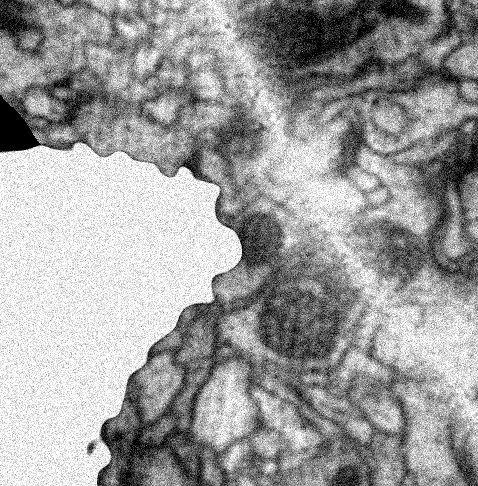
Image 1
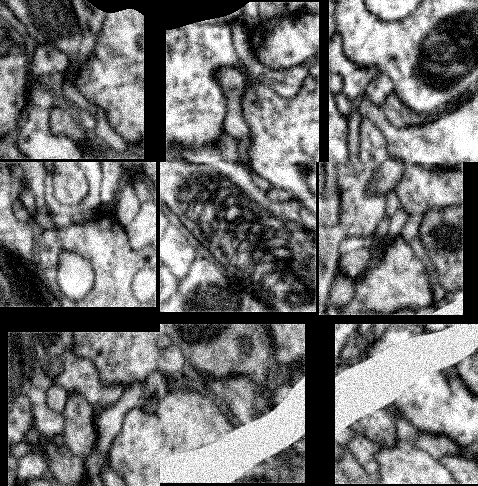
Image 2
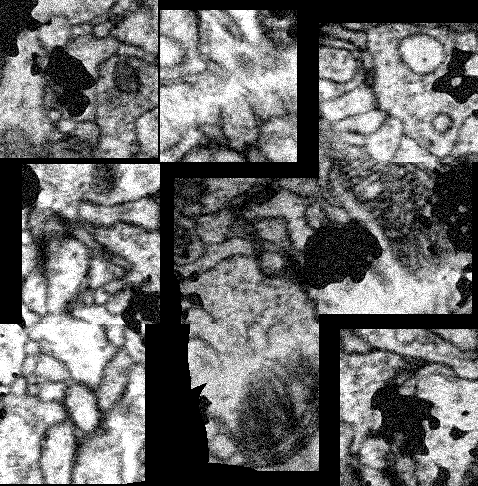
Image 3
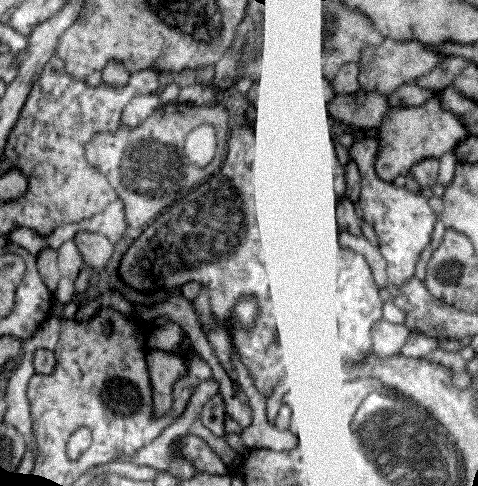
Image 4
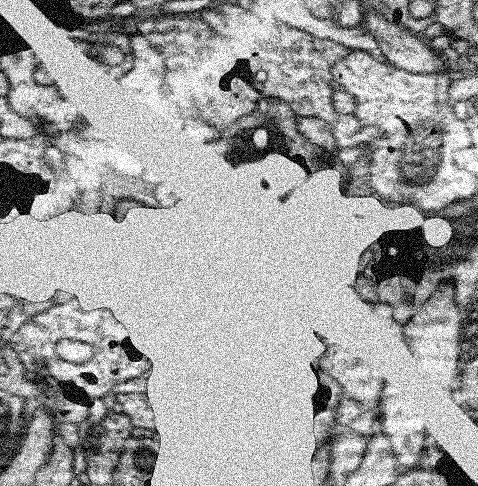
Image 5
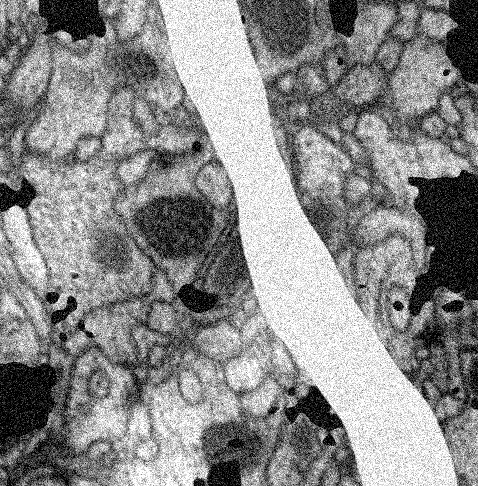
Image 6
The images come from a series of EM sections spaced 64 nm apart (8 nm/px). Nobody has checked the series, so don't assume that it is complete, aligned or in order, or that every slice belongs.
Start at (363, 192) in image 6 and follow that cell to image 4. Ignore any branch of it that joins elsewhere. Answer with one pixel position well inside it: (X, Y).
(346, 216)

